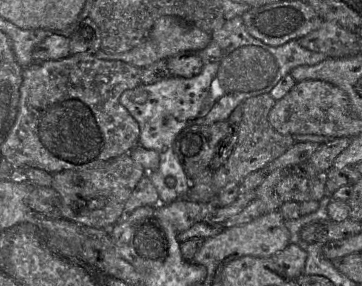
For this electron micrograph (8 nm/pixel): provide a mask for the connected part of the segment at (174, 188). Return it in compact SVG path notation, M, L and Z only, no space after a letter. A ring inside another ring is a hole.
M242 17L225 20L223 26L211 34L211 41L199 55L202 69L197 75L191 78L170 76L153 84L139 84L124 91L119 98L119 103L139 125L138 146L155 150L159 155L158 168L146 176L156 188L160 204L184 198L190 188L190 179L172 147L180 131L192 125L226 121L236 106L250 97L269 93L293 68L315 65L327 58L323 53L302 47L297 40L275 47L266 45L248 33ZM140 94L146 94L146 100L137 104L134 97Z

